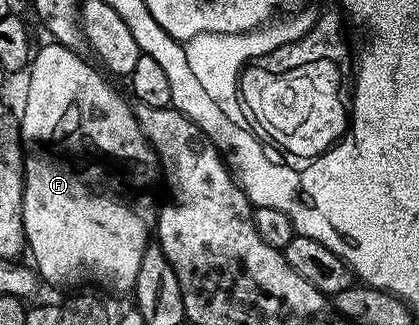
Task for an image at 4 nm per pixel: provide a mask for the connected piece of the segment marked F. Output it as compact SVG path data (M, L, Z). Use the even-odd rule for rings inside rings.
M48 42L45 48L37 47L27 69L28 93L24 96L24 113L19 113L20 138L24 158L24 193L22 194L22 226L27 251L32 251L31 263L34 265L39 279L48 284L93 284L96 288L105 288L108 292L131 293L136 286L138 266L142 266L142 254L150 247L154 236L154 225L158 215L155 207L148 205L144 196L136 191L144 188L158 176L156 152L150 142L142 134L140 124L136 121L133 105L123 100L110 85L104 81L105 75L99 67L91 68L79 52L71 52L61 44Z

